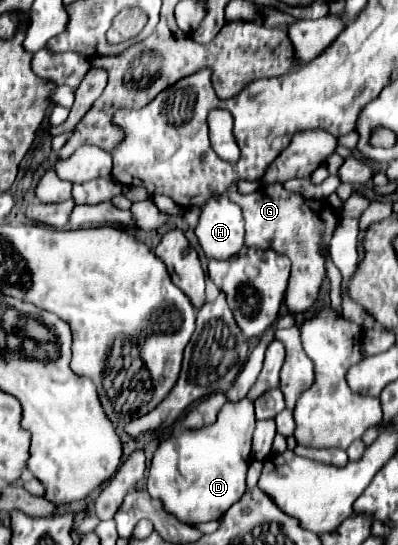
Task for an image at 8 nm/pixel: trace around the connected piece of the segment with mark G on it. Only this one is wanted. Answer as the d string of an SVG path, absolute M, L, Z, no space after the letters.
M233 183L227 191L228 197L239 207L245 221L245 246L259 249L273 249L291 259L291 277L285 295L285 303L291 313L307 311L317 299L319 285L325 277L325 259L319 255L319 243L329 243L333 227L337 225L337 217L333 215L333 225L327 225L313 205L293 203L293 193L285 191L283 183L263 185L257 193L243 195L237 193L237 185Z

